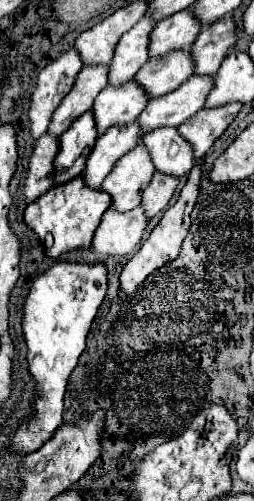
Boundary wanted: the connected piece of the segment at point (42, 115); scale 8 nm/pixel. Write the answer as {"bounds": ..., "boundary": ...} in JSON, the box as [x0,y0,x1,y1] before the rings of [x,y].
{"bounds":[30,48,82,140],"boundary":[[[70,48],[66,54],[52,60],[36,80],[36,90],[30,96],[30,134],[34,140],[38,140],[52,118],[52,112],[58,108],[58,102],[70,92],[74,86],[74,80],[82,68],[82,62],[78,58],[76,48]]]}

